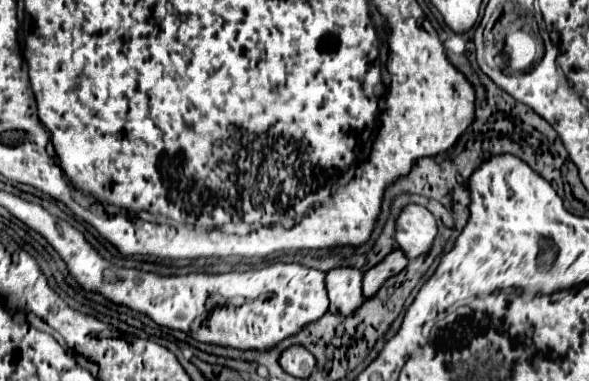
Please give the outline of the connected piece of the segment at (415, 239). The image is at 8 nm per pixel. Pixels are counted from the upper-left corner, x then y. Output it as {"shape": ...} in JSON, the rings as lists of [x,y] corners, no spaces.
{"shape":[[[408,205],[402,209],[396,223],[396,241],[408,259],[426,255],[436,237],[436,219],[422,205]]]}

